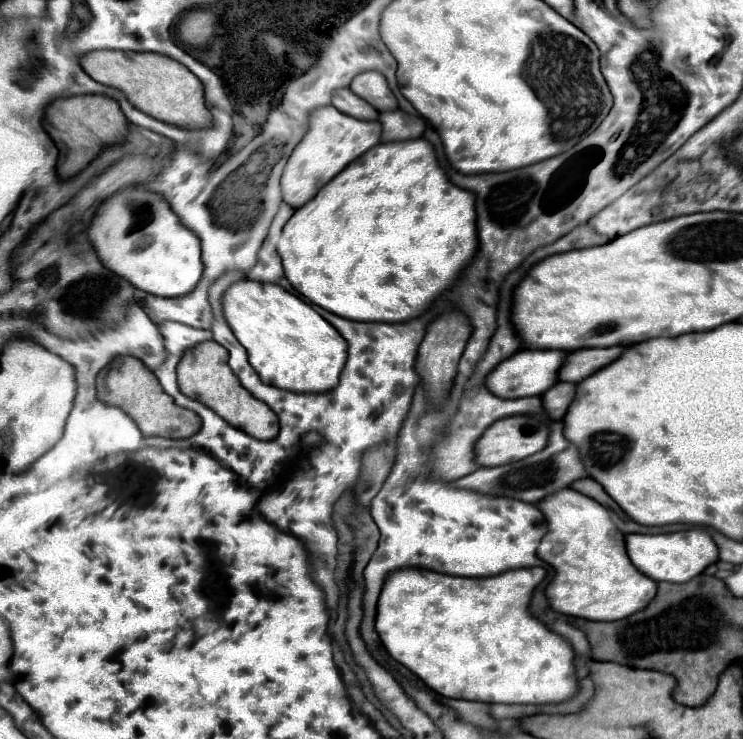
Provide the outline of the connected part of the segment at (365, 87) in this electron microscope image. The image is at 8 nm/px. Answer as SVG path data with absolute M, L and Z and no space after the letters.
M367 70L361 72L353 78L353 82L349 84L349 88L361 96L363 100L367 100L373 108L377 108L379 112L383 110L393 110L397 108L397 98L393 96L393 92L387 86L387 80L383 74L375 72L375 70Z

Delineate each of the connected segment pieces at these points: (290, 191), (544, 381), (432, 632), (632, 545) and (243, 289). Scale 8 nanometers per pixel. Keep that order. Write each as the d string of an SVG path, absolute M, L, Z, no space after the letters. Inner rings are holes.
M321 106L313 110L309 114L307 132L293 148L281 174L281 194L285 204L299 208L303 202L311 200L321 184L327 184L331 176L337 176L345 168L345 164L351 164L351 160L367 152L367 148L379 144L379 138L381 128L377 120L359 120L339 112L335 106Z
M519 350L515 356L509 356L499 364L499 368L491 370L491 376L487 376L487 388L491 388L491 394L499 398L525 398L525 396L541 396L547 392L553 384L557 384L555 376L559 372L559 360L563 360L567 352L561 350Z
M399 568L393 570L383 584L383 590L379 594L377 600L377 616L375 616L375 632L379 634L381 646L389 652L389 656L399 662L401 666L409 668L415 676L419 676L425 686L429 686L433 692L445 696L445 698L465 698L465 700L477 700L477 702L485 702L485 704L553 704L553 702L563 702L567 700L567 696L575 694L577 678L575 678L575 668L573 668L573 648L569 646L569 642L557 634L553 634L551 630L547 630L537 618L533 618L529 614L529 598L533 588L545 578L545 570L543 568L515 568L515 570L507 570L501 572L497 576L489 576L489 578L463 578L463 576L449 576L449 574L441 574L441 572L433 572L433 570L425 570L425 568Z
M685 530L671 534L627 534L625 550L631 564L645 576L655 582L673 582L683 584L693 576L701 574L709 564L717 560L717 548L711 536L703 530Z
M243 278L231 284L223 294L223 314L237 340L245 346L249 364L257 370L265 384L291 392L325 392L339 382L339 372L347 360L345 338L311 304L283 290L279 284L255 282L251 278Z

